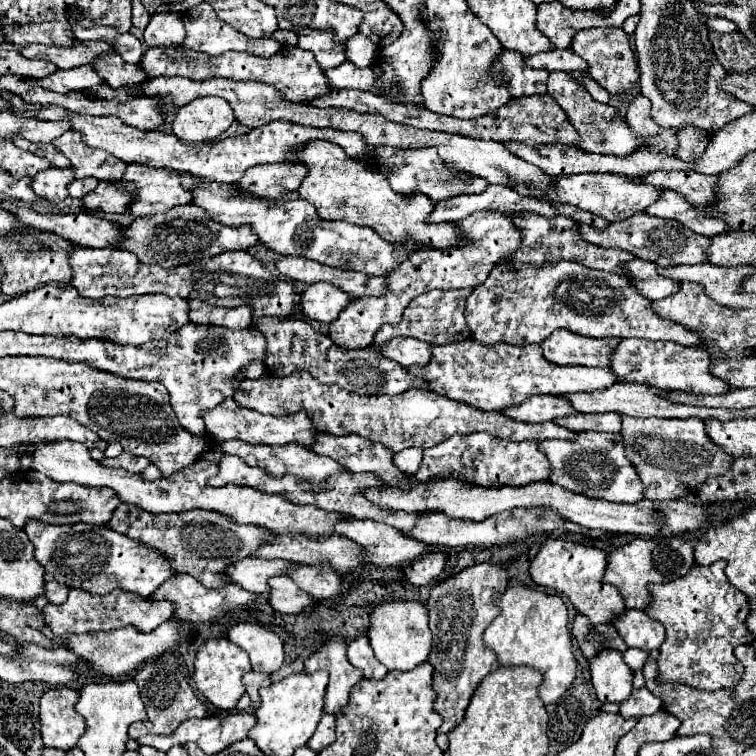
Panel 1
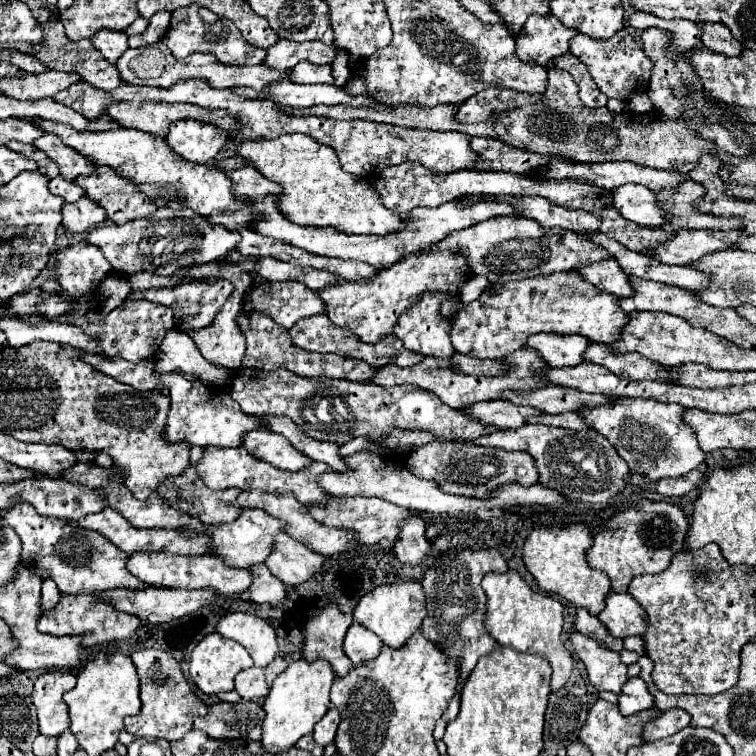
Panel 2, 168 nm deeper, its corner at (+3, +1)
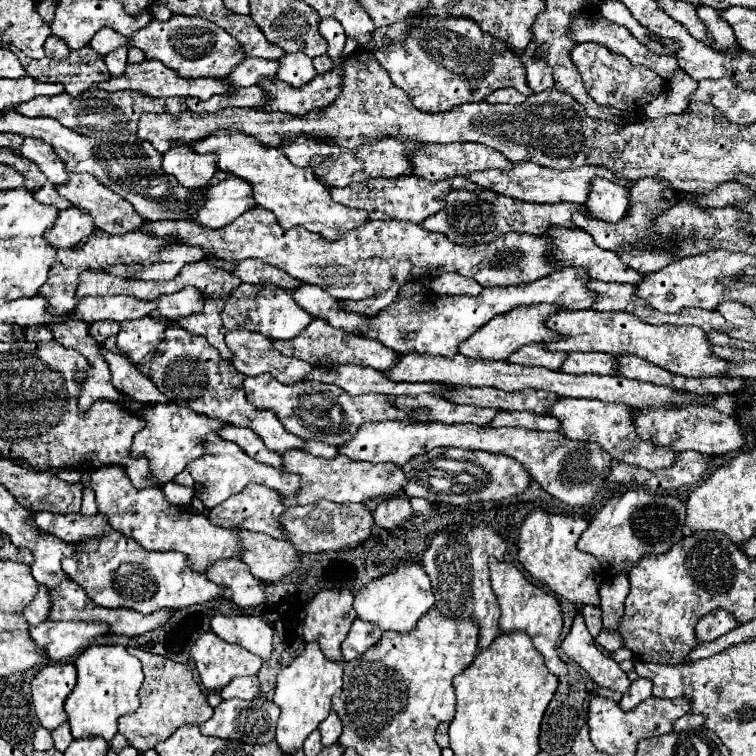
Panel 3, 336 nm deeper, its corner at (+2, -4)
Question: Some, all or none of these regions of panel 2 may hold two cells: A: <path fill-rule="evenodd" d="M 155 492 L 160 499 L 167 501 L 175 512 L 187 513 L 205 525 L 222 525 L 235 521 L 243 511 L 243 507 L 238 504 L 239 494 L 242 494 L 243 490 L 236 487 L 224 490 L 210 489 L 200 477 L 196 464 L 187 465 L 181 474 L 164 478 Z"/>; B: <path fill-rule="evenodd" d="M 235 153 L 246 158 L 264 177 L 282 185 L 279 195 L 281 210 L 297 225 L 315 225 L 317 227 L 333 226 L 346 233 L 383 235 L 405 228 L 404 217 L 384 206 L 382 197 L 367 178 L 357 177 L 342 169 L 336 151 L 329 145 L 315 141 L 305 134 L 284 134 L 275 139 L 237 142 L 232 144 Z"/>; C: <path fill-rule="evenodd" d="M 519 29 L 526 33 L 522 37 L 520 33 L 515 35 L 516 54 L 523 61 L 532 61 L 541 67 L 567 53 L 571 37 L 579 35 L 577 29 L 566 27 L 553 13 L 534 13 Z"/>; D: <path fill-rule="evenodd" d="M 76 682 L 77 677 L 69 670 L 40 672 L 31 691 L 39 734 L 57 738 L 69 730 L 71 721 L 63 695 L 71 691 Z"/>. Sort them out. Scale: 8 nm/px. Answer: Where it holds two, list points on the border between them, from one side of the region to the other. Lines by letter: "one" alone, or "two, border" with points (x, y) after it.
A: one
B: one
C: one
D: one

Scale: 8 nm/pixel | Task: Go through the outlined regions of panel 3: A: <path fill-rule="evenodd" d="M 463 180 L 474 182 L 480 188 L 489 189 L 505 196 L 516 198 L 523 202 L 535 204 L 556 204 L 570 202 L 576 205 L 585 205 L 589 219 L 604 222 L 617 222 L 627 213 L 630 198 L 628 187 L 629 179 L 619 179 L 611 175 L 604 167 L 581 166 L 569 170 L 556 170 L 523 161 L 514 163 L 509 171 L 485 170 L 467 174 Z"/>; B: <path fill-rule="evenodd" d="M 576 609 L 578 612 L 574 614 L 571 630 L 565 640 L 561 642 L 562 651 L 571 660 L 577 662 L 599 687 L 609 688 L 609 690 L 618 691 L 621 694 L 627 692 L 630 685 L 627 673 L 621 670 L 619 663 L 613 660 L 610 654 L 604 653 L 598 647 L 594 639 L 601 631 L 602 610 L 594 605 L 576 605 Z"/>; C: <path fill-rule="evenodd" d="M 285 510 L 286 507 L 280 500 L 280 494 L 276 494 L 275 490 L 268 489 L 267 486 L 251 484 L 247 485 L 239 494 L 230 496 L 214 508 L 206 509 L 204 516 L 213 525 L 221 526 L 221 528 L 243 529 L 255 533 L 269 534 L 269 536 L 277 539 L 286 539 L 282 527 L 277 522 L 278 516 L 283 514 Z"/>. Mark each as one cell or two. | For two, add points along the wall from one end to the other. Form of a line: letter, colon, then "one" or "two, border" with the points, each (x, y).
A: two, border (627, 187), (607, 177), (594, 177), (590, 181), (590, 187), (584, 204)
B: two, border (582, 606), (579, 612), (582, 615), (586, 629), (594, 636)
C: one

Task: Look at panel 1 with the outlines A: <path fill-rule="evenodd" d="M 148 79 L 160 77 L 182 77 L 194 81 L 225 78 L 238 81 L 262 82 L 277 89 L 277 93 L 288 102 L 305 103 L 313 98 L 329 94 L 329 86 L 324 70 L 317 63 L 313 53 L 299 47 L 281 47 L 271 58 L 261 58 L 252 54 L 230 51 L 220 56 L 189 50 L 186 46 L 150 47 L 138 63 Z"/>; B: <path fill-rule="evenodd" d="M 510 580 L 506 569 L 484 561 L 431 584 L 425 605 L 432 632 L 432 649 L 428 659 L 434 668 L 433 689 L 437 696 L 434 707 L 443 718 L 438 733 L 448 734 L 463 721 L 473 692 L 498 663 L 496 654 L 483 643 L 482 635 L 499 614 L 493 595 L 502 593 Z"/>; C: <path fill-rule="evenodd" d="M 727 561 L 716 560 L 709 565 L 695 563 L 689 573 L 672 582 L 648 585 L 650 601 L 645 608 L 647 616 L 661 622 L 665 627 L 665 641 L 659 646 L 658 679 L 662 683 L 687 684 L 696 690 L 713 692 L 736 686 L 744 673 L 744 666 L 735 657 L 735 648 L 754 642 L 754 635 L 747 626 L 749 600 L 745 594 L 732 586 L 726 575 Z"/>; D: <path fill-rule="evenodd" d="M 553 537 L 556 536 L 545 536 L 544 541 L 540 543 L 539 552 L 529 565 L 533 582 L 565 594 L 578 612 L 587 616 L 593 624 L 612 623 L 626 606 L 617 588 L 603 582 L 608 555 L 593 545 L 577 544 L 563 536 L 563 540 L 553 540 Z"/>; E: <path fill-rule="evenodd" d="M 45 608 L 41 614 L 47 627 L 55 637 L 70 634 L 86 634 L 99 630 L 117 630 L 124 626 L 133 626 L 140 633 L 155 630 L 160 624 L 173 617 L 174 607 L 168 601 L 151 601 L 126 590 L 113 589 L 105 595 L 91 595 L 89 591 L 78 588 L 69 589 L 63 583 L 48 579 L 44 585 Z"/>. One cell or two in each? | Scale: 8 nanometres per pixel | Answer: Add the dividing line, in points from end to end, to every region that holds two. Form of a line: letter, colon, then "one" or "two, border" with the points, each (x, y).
A: one
B: one
C: one
D: one
E: two, border (70, 589), (67, 597), (60, 604), (45, 602)

